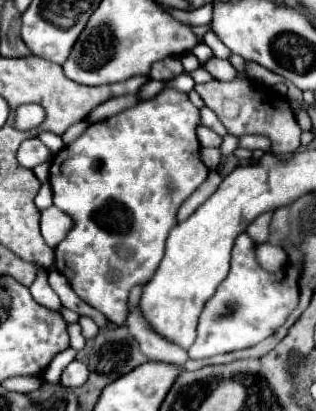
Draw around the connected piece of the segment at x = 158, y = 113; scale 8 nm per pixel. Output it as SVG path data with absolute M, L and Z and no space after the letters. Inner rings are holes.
M167 88L153 100L139 102L121 114L91 124L83 136L65 146L51 160L49 182L53 188L53 204L73 220L73 228L55 248L55 268L69 280L75 294L103 312L111 324L125 324L131 288L151 280L163 258L167 234L177 224L181 202L201 186L209 174L209 168L199 156L201 144L195 134L197 124L199 108L189 102L187 94Z

